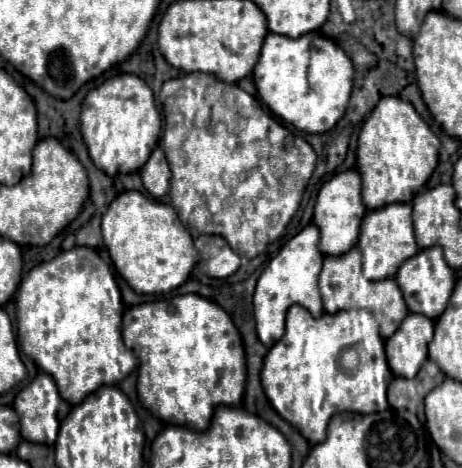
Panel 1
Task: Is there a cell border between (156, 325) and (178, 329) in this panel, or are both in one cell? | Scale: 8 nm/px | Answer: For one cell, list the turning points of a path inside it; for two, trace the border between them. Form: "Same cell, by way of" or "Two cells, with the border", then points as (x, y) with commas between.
Same cell, by way of (171, 322)

